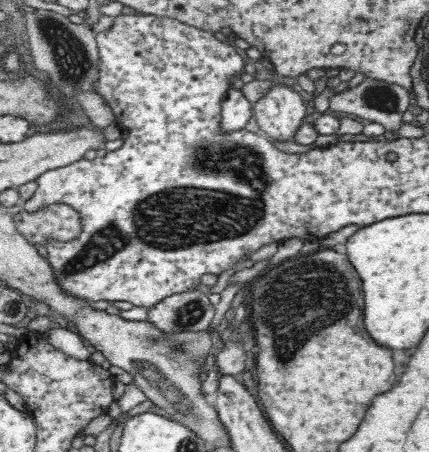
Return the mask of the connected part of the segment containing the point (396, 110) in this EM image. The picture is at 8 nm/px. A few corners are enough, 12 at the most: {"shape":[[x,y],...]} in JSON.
{"shape":[[364,77],[328,108],[397,133],[409,90]]}

